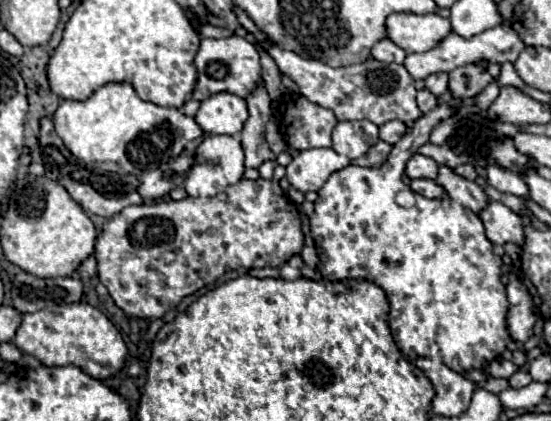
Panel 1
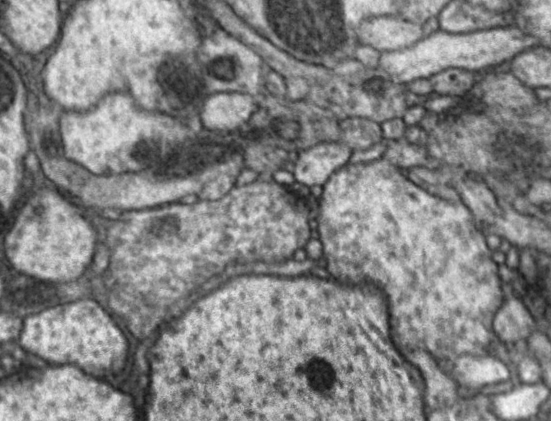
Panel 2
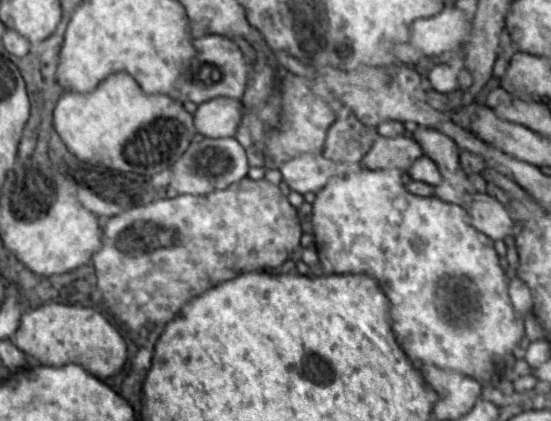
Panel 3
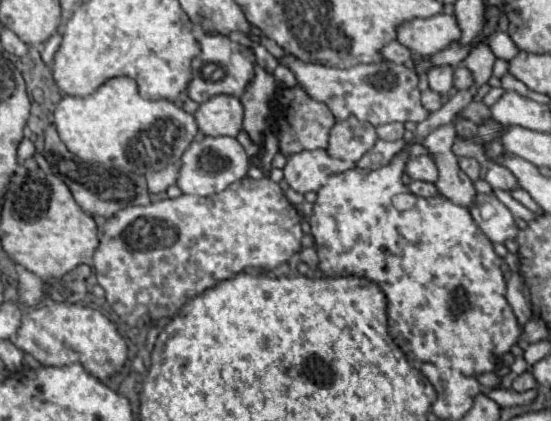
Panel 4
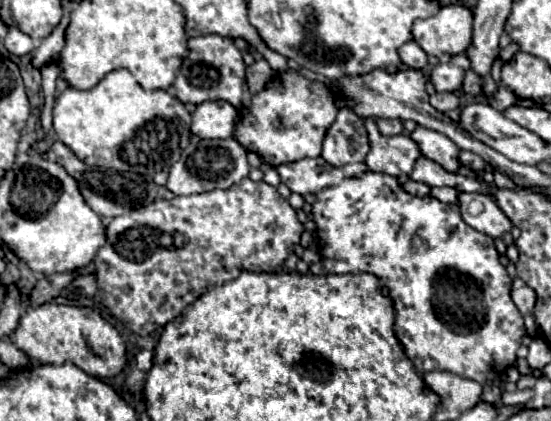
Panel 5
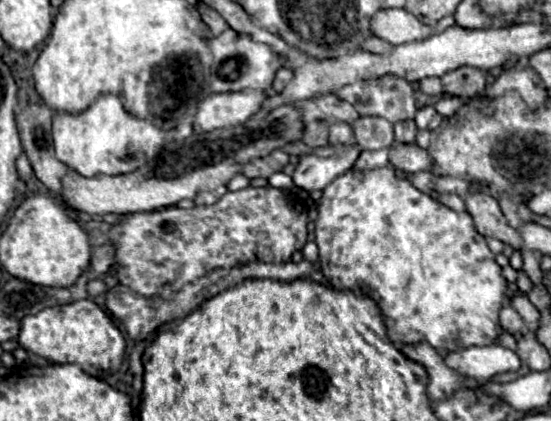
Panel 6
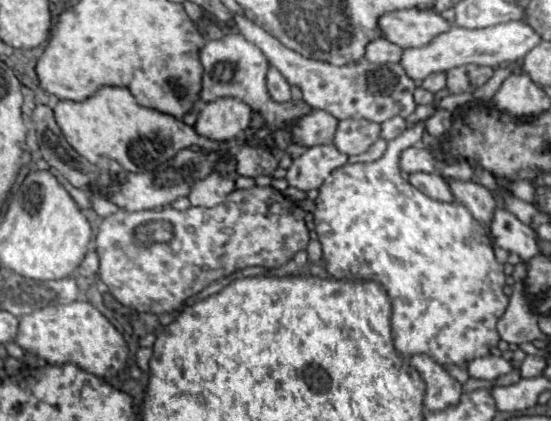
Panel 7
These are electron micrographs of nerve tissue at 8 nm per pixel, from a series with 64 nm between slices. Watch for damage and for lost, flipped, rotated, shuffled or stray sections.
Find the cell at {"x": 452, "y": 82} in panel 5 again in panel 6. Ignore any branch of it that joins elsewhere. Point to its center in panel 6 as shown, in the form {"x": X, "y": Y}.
{"x": 429, "y": 87}

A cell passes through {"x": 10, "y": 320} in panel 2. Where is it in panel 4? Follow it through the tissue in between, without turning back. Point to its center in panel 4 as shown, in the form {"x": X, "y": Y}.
{"x": 6, "y": 322}

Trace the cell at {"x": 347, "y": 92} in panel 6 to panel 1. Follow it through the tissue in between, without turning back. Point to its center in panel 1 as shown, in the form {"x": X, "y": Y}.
{"x": 375, "y": 91}

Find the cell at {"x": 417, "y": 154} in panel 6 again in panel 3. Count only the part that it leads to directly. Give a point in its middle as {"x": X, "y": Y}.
{"x": 426, "y": 171}

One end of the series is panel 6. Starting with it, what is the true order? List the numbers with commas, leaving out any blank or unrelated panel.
6, 2, 7, 1, 4, 3, 5

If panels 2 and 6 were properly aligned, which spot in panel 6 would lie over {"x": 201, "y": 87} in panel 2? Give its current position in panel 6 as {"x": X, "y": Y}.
{"x": 198, "y": 88}

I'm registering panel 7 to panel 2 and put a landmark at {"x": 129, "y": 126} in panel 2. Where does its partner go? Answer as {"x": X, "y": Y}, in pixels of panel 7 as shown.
{"x": 127, "y": 123}

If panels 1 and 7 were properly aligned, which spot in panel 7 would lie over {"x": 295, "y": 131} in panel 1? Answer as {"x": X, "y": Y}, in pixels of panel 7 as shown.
{"x": 293, "y": 135}

